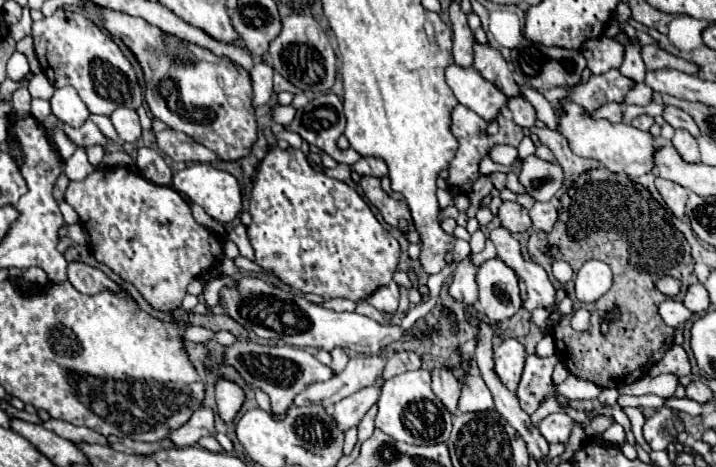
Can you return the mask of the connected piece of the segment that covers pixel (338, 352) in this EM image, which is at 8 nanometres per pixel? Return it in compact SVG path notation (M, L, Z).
M334 349L332 351L332 365L330 365L332 373L338 375L346 367L346 363L348 363L348 355L342 349Z

